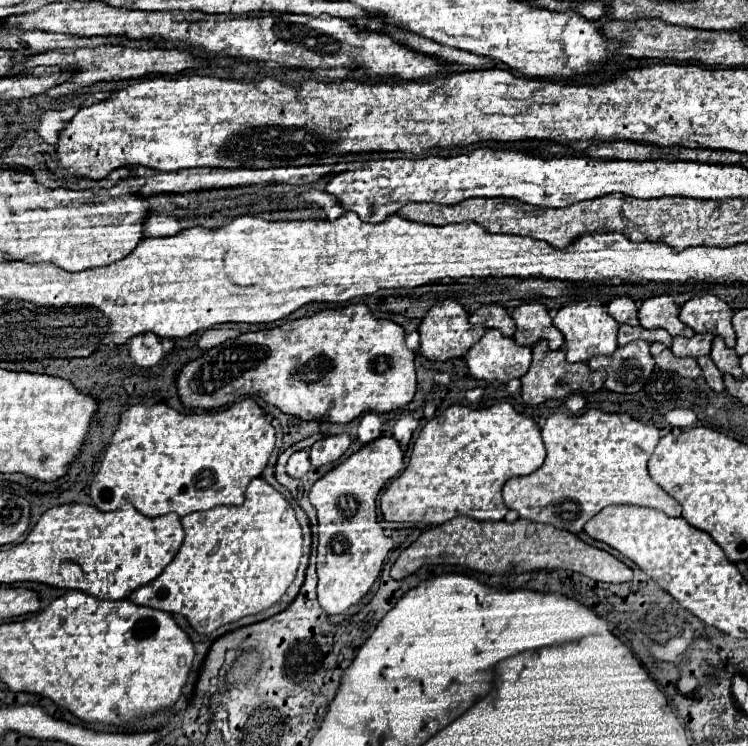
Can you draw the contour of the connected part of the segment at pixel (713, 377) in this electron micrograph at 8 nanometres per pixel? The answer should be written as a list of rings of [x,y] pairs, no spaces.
[[[702,356],[698,360],[700,368],[702,368],[702,376],[706,378],[708,386],[714,390],[714,392],[722,392],[724,390],[724,382],[722,382],[722,372],[716,368],[716,364],[712,362],[712,358],[708,356]]]

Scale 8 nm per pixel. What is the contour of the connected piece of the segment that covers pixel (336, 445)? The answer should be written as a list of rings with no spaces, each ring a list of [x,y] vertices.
[[[336,434],[336,436],[326,436],[310,448],[310,462],[312,466],[324,466],[330,462],[336,462],[350,446],[350,436],[348,434]]]

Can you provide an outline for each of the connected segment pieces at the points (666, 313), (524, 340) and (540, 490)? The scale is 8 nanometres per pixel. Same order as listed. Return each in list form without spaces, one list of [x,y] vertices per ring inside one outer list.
[[[668,294],[642,302],[638,318],[644,328],[664,328],[670,332],[670,336],[694,336],[694,330],[678,320],[678,306]]]
[[[522,302],[512,312],[512,318],[516,322],[514,340],[520,346],[532,348],[538,340],[548,340],[550,350],[560,350],[564,344],[564,336],[558,328],[554,328],[552,318],[544,304],[540,302]]]
[[[588,410],[582,416],[568,416],[556,412],[546,420],[542,428],[542,440],[548,452],[546,462],[528,476],[510,478],[502,490],[506,506],[516,510],[520,518],[552,524],[556,528],[578,534],[596,512],[610,504],[636,504],[662,510],[668,516],[680,516],[682,506],[650,478],[646,468],[646,462],[660,440],[658,428],[634,420],[630,414],[604,414],[600,410]]]

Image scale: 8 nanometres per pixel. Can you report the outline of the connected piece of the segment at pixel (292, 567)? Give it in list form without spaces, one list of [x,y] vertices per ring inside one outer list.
[[[254,478],[248,484],[246,502],[242,506],[216,506],[212,510],[192,512],[182,518],[182,528],[186,538],[180,552],[156,580],[130,594],[134,604],[182,614],[198,634],[212,634],[224,624],[274,606],[294,582],[302,556],[302,530],[292,506],[262,478]]]

